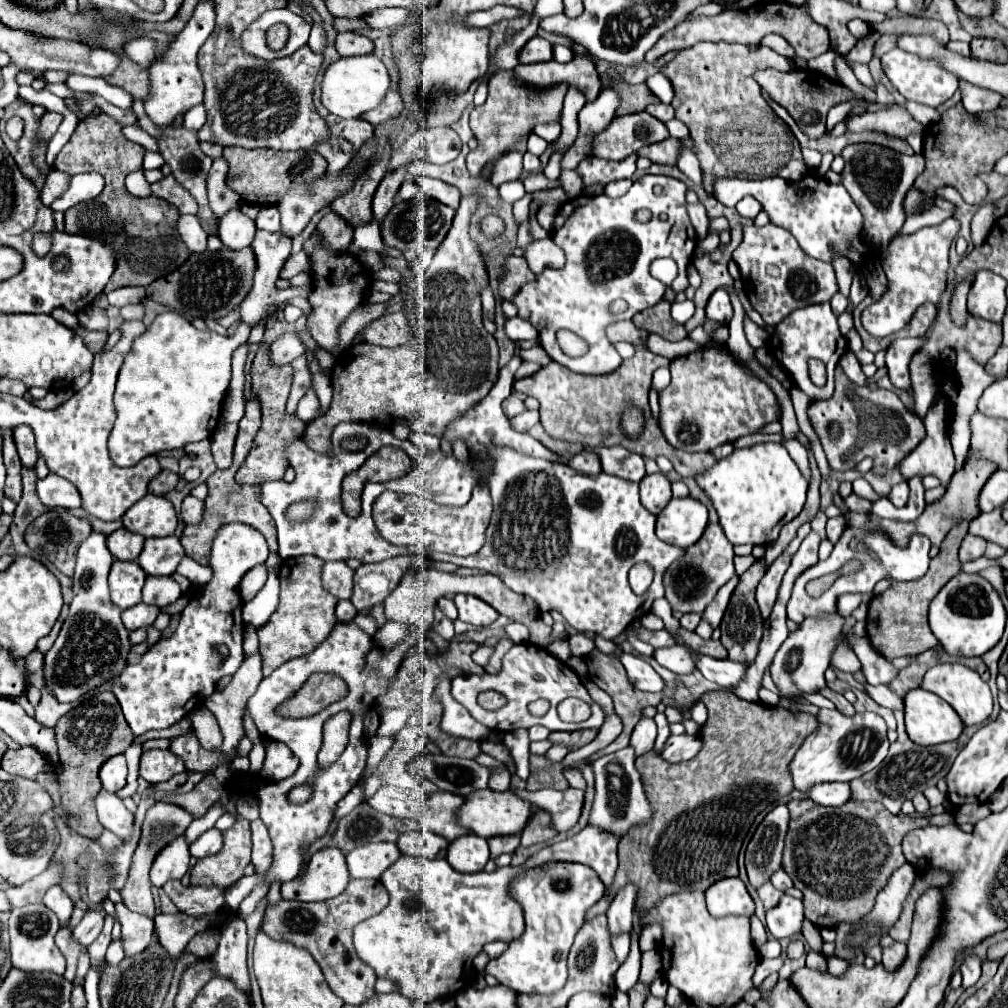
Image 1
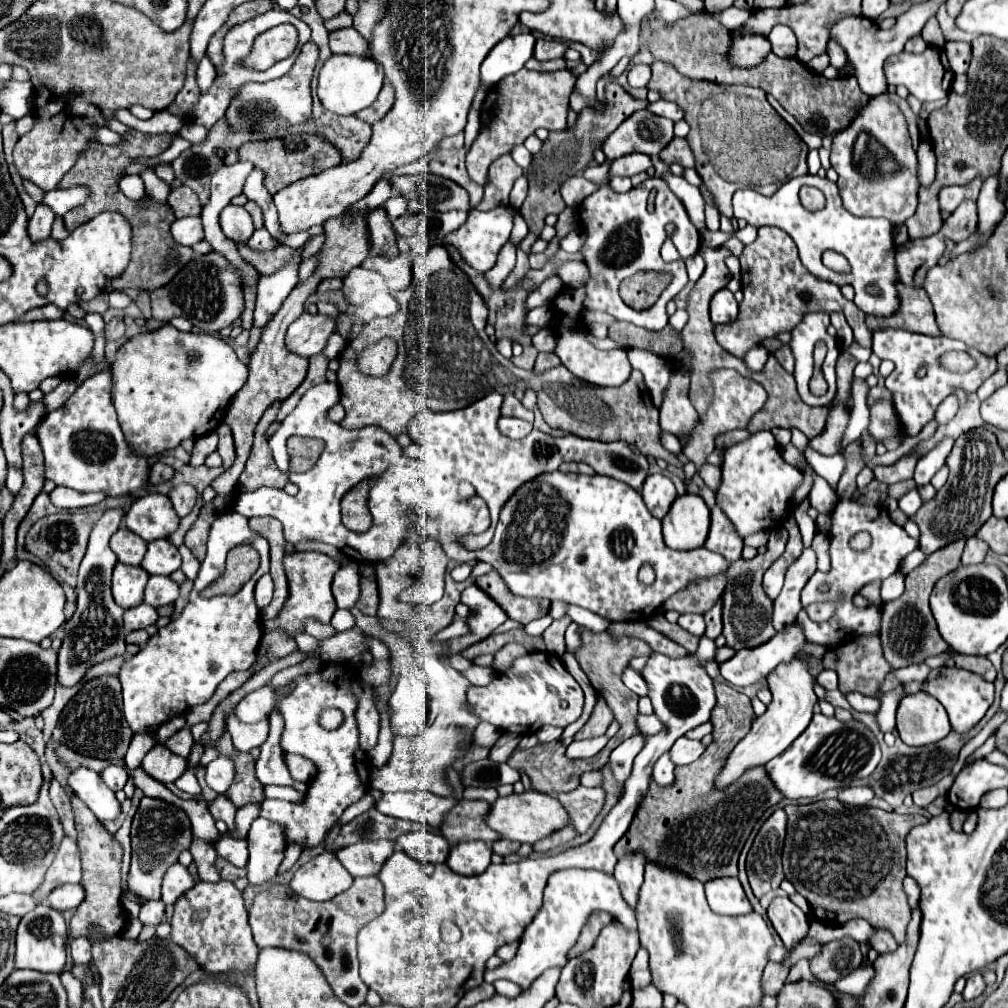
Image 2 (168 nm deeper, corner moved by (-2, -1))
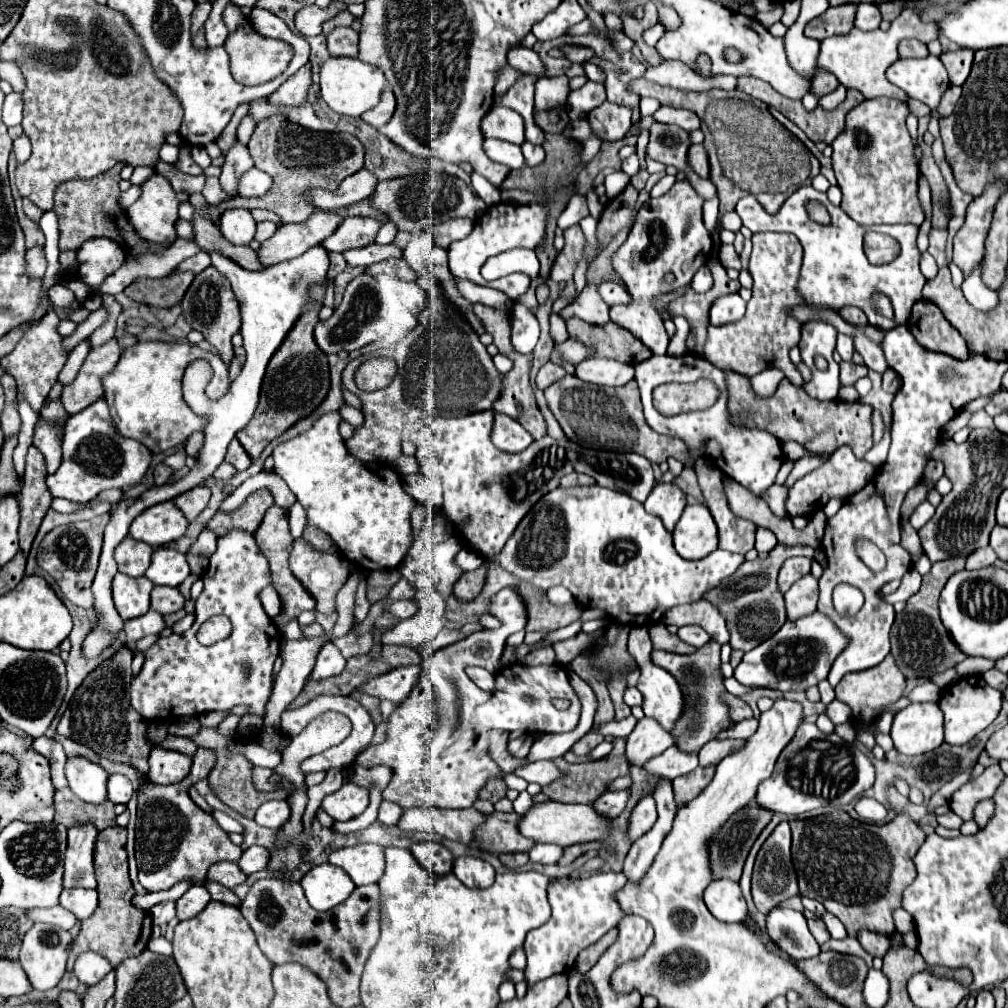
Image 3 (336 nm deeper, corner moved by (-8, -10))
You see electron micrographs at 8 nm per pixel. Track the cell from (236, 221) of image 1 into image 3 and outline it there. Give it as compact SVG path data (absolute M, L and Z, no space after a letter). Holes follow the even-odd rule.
M225 210L221 216L221 234L237 246L247 246L255 238L255 220L249 210Z

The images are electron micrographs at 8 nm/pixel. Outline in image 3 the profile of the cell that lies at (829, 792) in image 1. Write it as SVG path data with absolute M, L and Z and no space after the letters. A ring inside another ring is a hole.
M859 798L855 804L859 820L868 824L879 824L887 816L887 808L875 798Z

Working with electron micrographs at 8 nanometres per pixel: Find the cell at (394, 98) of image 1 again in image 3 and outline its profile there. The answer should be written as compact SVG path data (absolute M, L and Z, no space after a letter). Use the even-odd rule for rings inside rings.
M385 88L383 96L381 96L381 102L375 108L371 108L371 112L365 112L361 118L367 124L371 124L373 128L381 128L383 124L387 124L391 120L393 112L395 112L395 96L389 88Z

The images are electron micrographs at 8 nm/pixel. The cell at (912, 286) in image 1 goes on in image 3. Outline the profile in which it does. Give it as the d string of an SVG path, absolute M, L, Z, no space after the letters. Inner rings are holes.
M987 188L983 196L975 198L969 204L965 224L955 234L953 242L953 262L963 272L971 272L971 268L983 258L983 244L991 226L993 208L1005 190L1007 188Z

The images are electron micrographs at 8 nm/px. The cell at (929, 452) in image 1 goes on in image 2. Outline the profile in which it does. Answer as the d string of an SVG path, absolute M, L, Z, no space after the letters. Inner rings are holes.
M951 395L951 397L947 397L947 399L939 405L935 419L943 425L943 423L947 423L947 421L951 421L951 419L955 417L957 409L959 409L959 401L957 401L957 397L955 397L955 395Z

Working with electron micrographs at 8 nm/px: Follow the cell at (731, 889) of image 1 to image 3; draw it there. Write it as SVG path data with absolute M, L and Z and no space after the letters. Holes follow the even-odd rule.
M713 880L703 900L709 912L721 922L743 922L747 918L747 902L741 894L741 888L733 880Z

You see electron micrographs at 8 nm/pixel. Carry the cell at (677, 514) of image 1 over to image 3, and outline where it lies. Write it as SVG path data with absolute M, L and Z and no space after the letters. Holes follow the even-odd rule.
M705 504L685 506L673 530L673 542L685 560L699 560L717 550L717 526Z

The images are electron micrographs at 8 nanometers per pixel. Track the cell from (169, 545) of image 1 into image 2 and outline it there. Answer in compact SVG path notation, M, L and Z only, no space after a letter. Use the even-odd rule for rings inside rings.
M167 539L151 541L147 545L147 553L141 567L149 575L171 575L181 567L181 555L177 547Z

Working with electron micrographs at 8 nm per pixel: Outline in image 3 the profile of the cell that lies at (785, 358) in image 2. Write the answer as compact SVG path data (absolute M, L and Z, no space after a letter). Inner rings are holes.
M765 370L761 374L755 374L751 378L751 384L753 384L753 390L759 394L759 396L771 396L777 388L777 384L785 378L785 374L781 370Z

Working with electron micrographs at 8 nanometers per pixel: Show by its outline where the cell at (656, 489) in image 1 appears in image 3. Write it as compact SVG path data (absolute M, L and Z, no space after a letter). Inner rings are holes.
M659 482L649 498L645 500L645 510L657 518L661 518L663 526L671 532L685 508L685 492L681 492L675 484Z

